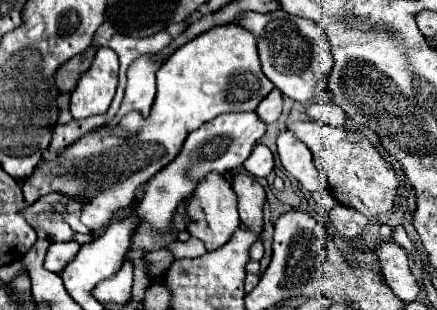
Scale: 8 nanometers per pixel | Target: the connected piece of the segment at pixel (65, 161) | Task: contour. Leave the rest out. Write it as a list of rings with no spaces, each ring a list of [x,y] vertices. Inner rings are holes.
[[[238,23],[212,27],[176,49],[162,63],[156,79],[158,91],[150,117],[144,119],[138,117],[138,113],[128,113],[120,121],[122,129],[136,131],[134,137],[118,139],[104,129],[80,139],[54,161],[42,161],[34,169],[34,173],[22,183],[24,199],[34,203],[52,191],[58,191],[68,197],[84,195],[88,199],[112,199],[112,211],[128,207],[136,197],[136,189],[176,159],[188,133],[222,113],[254,111],[274,89],[272,81],[260,67],[258,37]]]

